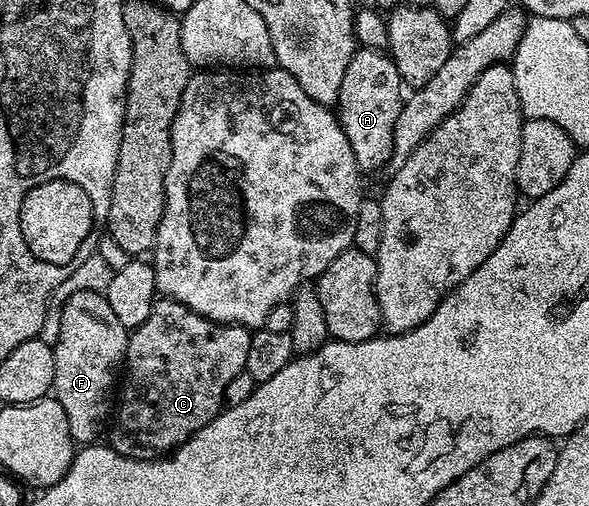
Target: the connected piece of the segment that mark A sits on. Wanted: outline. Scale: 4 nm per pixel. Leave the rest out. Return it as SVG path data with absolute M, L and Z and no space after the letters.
M358 47L351 62L347 62L347 70L343 70L343 86L339 86L335 115L341 124L343 134L347 134L347 142L351 142L351 154L355 154L355 162L362 173L377 172L381 167L384 169L388 165L393 153L395 121L399 119L402 103L403 85L392 56L380 48Z

